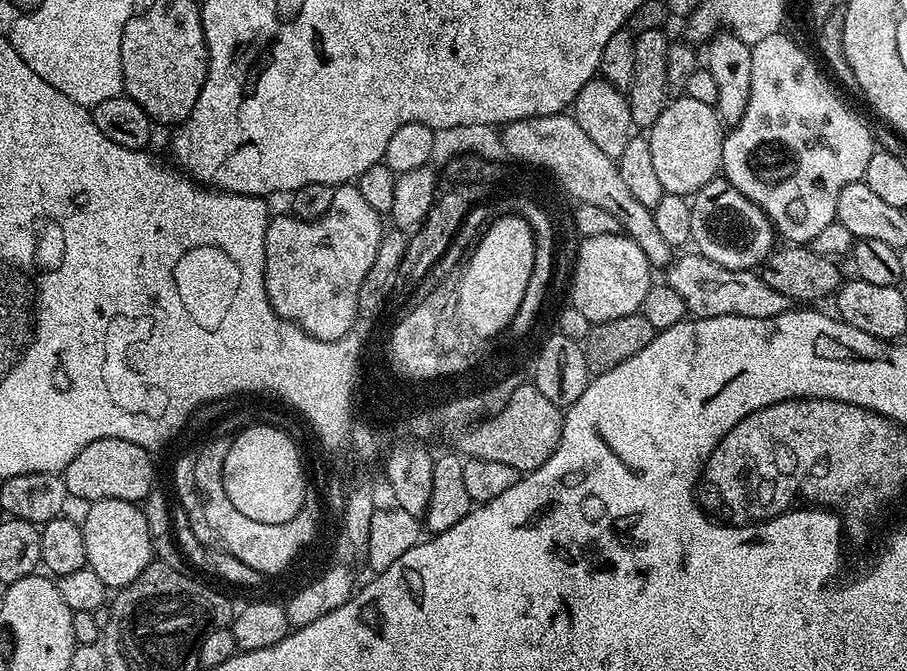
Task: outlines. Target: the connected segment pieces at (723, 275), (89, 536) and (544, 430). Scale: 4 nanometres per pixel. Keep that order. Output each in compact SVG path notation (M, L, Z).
M699 254L677 255L666 269L666 282L686 302L693 317L705 320L719 316L741 316L742 318L774 318L789 311L790 301L786 294L766 286L766 282L755 271L726 270L718 262Z
M106 498L91 501L87 508L88 513L80 524L82 542L86 542L87 567L92 568L94 574L98 574L98 578L102 578L110 590L128 587L154 559L143 507L131 500Z
M524 382L520 388L514 391L514 396L507 403L506 408L500 414L494 414L479 423L473 423L469 432L464 432L460 436L459 451L468 458L486 458L490 462L503 462L505 466L514 466L517 474L527 474L533 472L542 462L554 454L558 442L562 438L562 426L564 425L564 412L542 390L536 388L535 383Z

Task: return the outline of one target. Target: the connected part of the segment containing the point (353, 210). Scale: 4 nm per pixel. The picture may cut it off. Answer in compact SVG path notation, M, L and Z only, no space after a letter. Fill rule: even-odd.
M355 183L339 185L334 194L334 202L330 202L330 210L322 214L322 218L317 220L300 220L294 215L285 214L285 216L273 215L268 221L266 230L266 262L264 263L264 281L266 282L266 294L270 298L270 306L282 319L290 324L297 324L306 334L310 334L319 340L341 340L353 331L352 323L358 320L356 307L358 306L358 290L362 286L362 278L366 278L366 270L374 263L374 254L378 254L378 242L384 236L386 231L385 225L380 225L382 220L381 213L375 212L362 198L362 194L357 190Z

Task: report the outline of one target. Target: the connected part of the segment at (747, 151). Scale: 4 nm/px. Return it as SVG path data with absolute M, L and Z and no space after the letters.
M783 31L770 34L770 38L762 38L762 42L751 45L752 61L750 62L750 102L742 114L742 118L736 125L725 135L724 145L722 146L722 176L727 180L731 187L741 192L750 202L754 202L760 207L766 215L772 227L776 229L781 237L784 236L789 245L804 246L808 240L816 240L831 224L836 220L836 207L838 206L838 194L846 190L846 186L863 181L864 171L870 162L874 151L872 145L872 132L840 101L841 93L828 85L829 77L820 73L821 65L811 60L790 37L784 36Z

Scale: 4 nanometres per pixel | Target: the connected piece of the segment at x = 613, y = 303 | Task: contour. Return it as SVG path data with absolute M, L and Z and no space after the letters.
M614 232L586 236L579 242L576 277L572 280L571 307L580 310L591 325L640 312L646 290L654 282L654 269L648 263L646 254L642 254L642 246L638 246L638 242L634 242L631 236Z

